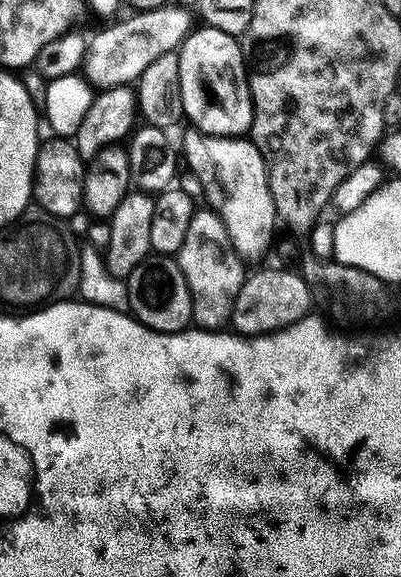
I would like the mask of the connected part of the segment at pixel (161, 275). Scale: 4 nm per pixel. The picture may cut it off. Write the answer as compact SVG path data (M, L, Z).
M151 253L150 257L132 268L124 283L129 313L148 329L175 334L191 325L194 316L192 296L184 280L184 272L180 272L178 267L177 257Z

